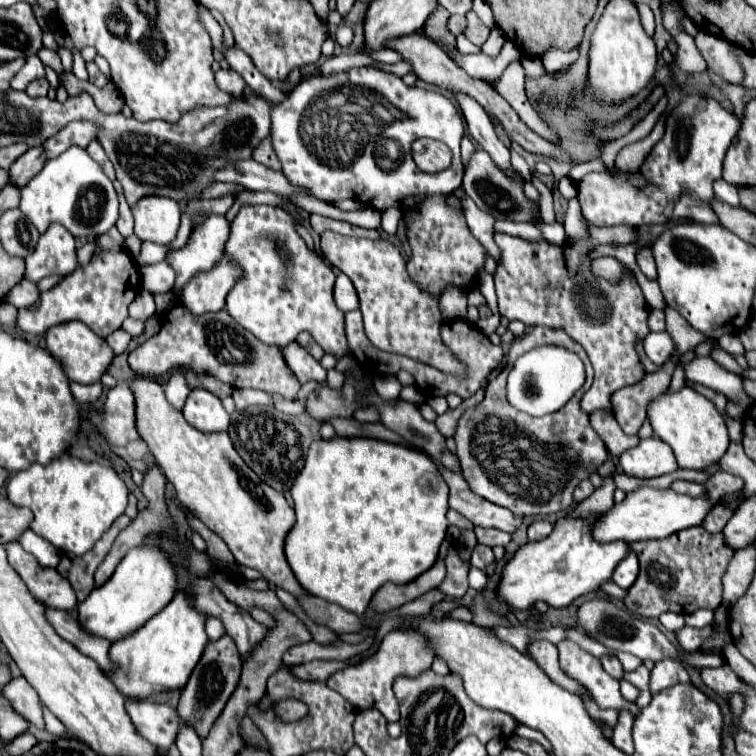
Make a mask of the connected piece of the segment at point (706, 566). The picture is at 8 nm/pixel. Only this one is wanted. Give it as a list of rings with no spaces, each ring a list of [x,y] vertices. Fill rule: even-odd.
[[[688,528],[660,540],[632,542],[640,560],[638,580],[624,596],[624,606],[638,616],[658,618],[664,612],[692,614],[700,608],[716,610],[722,602],[722,574],[734,556],[724,534],[710,534],[704,528]]]

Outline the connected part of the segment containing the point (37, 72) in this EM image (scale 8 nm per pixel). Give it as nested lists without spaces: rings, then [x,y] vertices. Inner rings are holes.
[[[28,56],[26,62],[24,62],[24,66],[12,78],[10,88],[12,90],[26,90],[28,82],[32,82],[32,80],[36,80],[40,76],[44,76],[44,66],[42,66],[40,58],[38,56]]]

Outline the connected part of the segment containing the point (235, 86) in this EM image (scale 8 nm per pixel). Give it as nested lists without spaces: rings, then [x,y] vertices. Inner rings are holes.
[[[234,70],[216,72],[216,84],[222,92],[226,92],[230,96],[236,96],[236,98],[240,98],[244,94],[244,86],[246,86],[246,82]]]

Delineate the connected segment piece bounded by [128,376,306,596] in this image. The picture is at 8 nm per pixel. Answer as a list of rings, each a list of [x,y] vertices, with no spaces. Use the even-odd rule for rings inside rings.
[[[136,376],[128,386],[134,392],[136,430],[166,480],[176,488],[178,500],[226,542],[240,566],[260,570],[268,582],[294,596],[306,594],[284,556],[284,538],[296,520],[286,498],[246,466],[226,432],[200,432],[190,426],[182,412],[166,400],[162,384]]]

